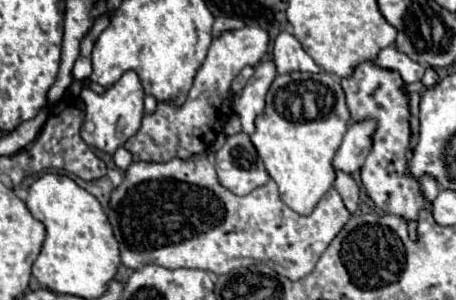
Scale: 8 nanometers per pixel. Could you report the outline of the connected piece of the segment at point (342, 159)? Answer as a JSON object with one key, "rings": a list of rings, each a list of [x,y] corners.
{"rings":[[[367,120],[367,122],[353,122],[345,136],[343,142],[333,158],[333,168],[353,174],[359,172],[369,150],[371,150],[371,134],[375,130],[375,122]]]}

